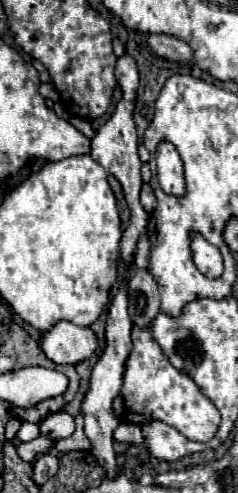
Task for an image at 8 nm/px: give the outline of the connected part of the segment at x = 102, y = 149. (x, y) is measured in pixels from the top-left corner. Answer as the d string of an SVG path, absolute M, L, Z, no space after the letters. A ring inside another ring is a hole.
M127 54L123 58L117 60L117 68L115 68L115 78L123 90L123 98L119 100L113 116L97 130L97 134L93 136L91 140L91 158L95 162L99 162L109 174L113 174L121 186L123 186L123 192L125 192L125 200L129 204L129 210L131 210L131 220L129 220L129 226L127 230L122 233L121 237L121 256L131 262L133 260L133 250L135 250L135 244L137 244L137 238L141 234L145 234L147 230L147 220L149 220L149 214L143 210L143 206L139 204L139 190L143 186L143 180L141 180L141 160L139 160L139 154L137 154L137 144L139 144L139 136L137 136L137 126L135 126L135 120L133 120L133 110L135 110L135 96L137 96L137 88L139 88L139 74L137 74L137 66L133 62L133 58L129 58Z

